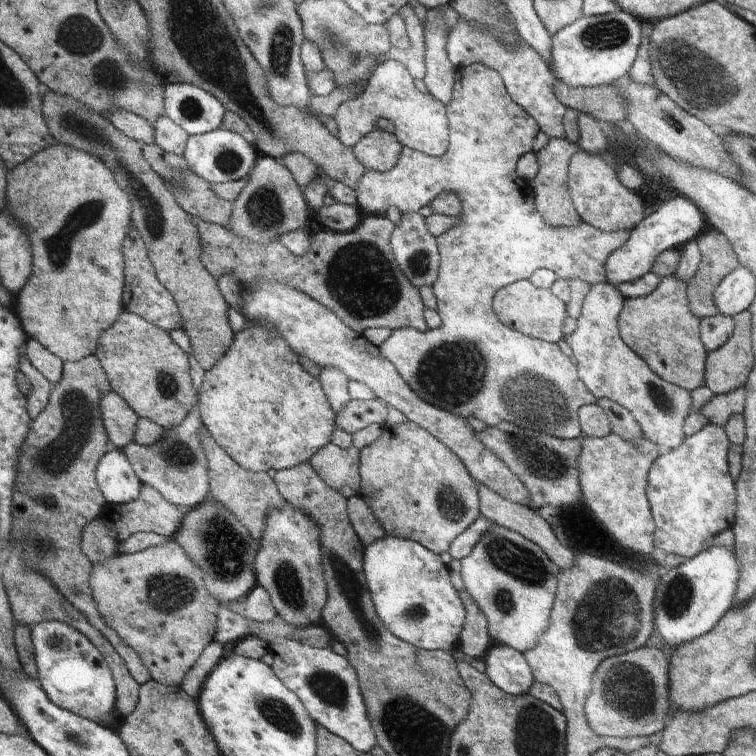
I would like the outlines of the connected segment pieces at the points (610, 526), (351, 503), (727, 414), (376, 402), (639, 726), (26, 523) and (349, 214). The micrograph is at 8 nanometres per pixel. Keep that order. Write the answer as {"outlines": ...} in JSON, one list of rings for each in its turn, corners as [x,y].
{"outlines":[[[[614,432],[605,437],[584,437],[580,442],[582,450],[578,455],[578,472],[582,501],[585,506],[592,510],[592,514],[603,523],[608,534],[612,534],[613,538],[618,540],[620,546],[624,546],[638,555],[657,554],[654,544],[656,528],[646,494],[647,476],[654,460],[670,450],[650,442],[645,436],[635,447],[629,442],[623,441]]],[[[360,494],[347,499],[347,513],[353,529],[364,546],[367,547],[372,541],[387,535],[378,518],[371,512]]],[[[738,387],[725,395],[714,395],[711,401],[702,407],[701,411],[710,423],[720,425],[723,428],[732,415],[743,414],[744,399],[745,388]]],[[[376,398],[366,401],[351,399],[344,410],[341,410],[335,417],[335,424],[351,435],[372,423],[385,427],[387,408],[388,404],[382,399]]],[[[647,646],[603,660],[594,673],[591,693],[583,706],[592,732],[601,737],[627,739],[659,735],[666,729],[672,716],[667,677],[669,664],[669,652]]],[[[96,355],[85,356],[79,361],[63,362],[62,378],[53,384],[46,408],[35,419],[31,419],[28,434],[19,448],[19,473],[13,492],[11,538],[14,543],[18,541],[22,545],[23,559],[27,562],[27,567],[32,567],[43,575],[45,572],[47,579],[54,583],[59,593],[62,593],[64,598],[74,605],[86,617],[86,620],[102,633],[102,636],[106,637],[106,640],[124,660],[134,680],[139,685],[143,685],[146,681],[152,680],[150,671],[144,666],[138,653],[133,651],[114,629],[111,629],[99,613],[89,583],[92,564],[81,549],[83,528],[98,518],[108,504],[99,489],[95,468],[102,456],[111,449],[100,406],[102,394],[110,390],[111,384]]],[[[349,204],[322,205],[317,212],[316,220],[323,228],[337,233],[350,232],[361,222],[362,214],[359,208]]]]}

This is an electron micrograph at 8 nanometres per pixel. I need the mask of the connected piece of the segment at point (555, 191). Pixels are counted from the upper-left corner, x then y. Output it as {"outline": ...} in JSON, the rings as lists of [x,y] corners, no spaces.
{"outline":[[[549,138],[548,144],[536,153],[539,162],[538,174],[529,182],[535,198],[536,210],[551,227],[571,227],[581,221],[575,209],[569,188],[567,187],[567,174],[572,157],[580,153],[578,144],[571,143],[565,138]]]}

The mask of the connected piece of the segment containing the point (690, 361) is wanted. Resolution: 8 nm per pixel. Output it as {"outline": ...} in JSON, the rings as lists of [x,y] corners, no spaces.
{"outline":[[[676,275],[662,277],[650,294],[625,299],[618,326],[624,344],[638,353],[654,374],[691,392],[705,385],[707,350],[700,340],[702,319],[691,311],[687,286]]]}

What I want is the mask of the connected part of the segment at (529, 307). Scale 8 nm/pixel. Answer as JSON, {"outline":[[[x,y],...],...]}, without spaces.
{"outline":[[[522,279],[502,287],[494,295],[494,312],[502,324],[535,339],[556,343],[563,338],[562,325],[566,320],[566,305],[550,289],[534,286]]]}

